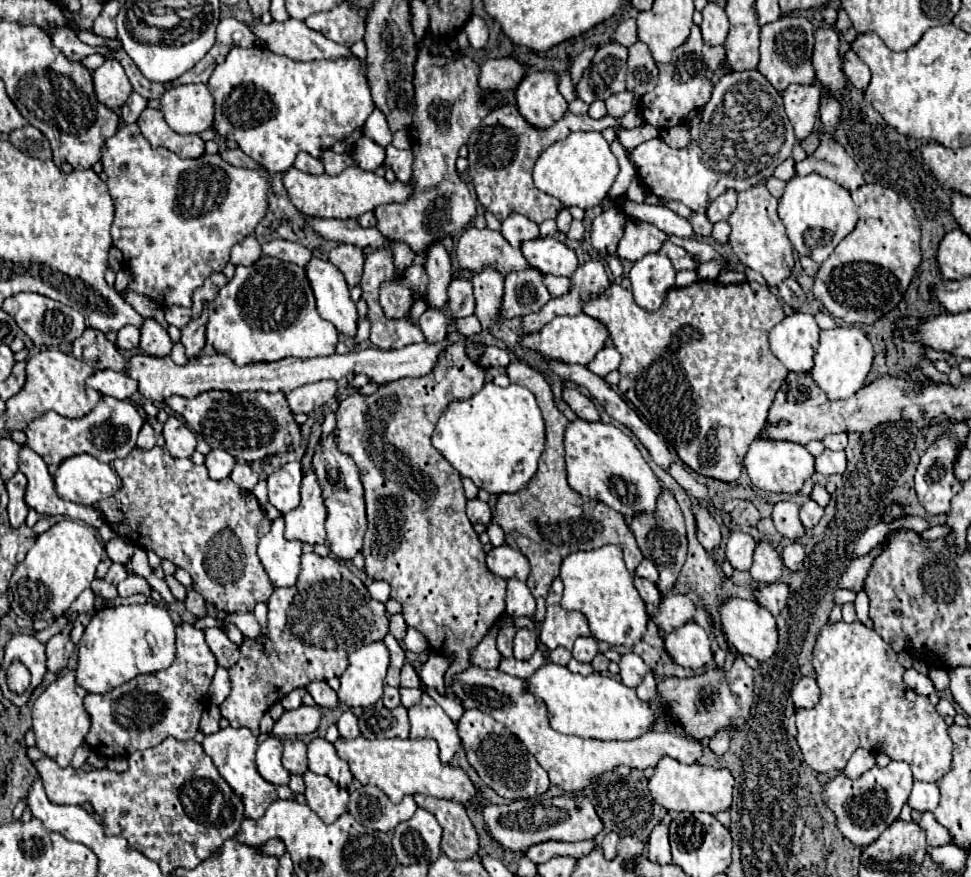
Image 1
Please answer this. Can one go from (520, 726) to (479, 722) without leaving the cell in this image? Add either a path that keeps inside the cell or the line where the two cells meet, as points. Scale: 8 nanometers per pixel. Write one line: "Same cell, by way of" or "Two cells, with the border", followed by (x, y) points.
Two cells, with the border (466, 709), (480, 709), (480, 711), (487, 713), (496, 721), (508, 727), (524, 744), (524, 747), (536, 758), (536, 761), (548, 772), (551, 784)

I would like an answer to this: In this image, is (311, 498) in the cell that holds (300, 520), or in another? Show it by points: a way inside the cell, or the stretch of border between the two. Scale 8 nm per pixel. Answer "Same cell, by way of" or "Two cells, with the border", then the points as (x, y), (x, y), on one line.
Same cell, by way of (309, 510)

